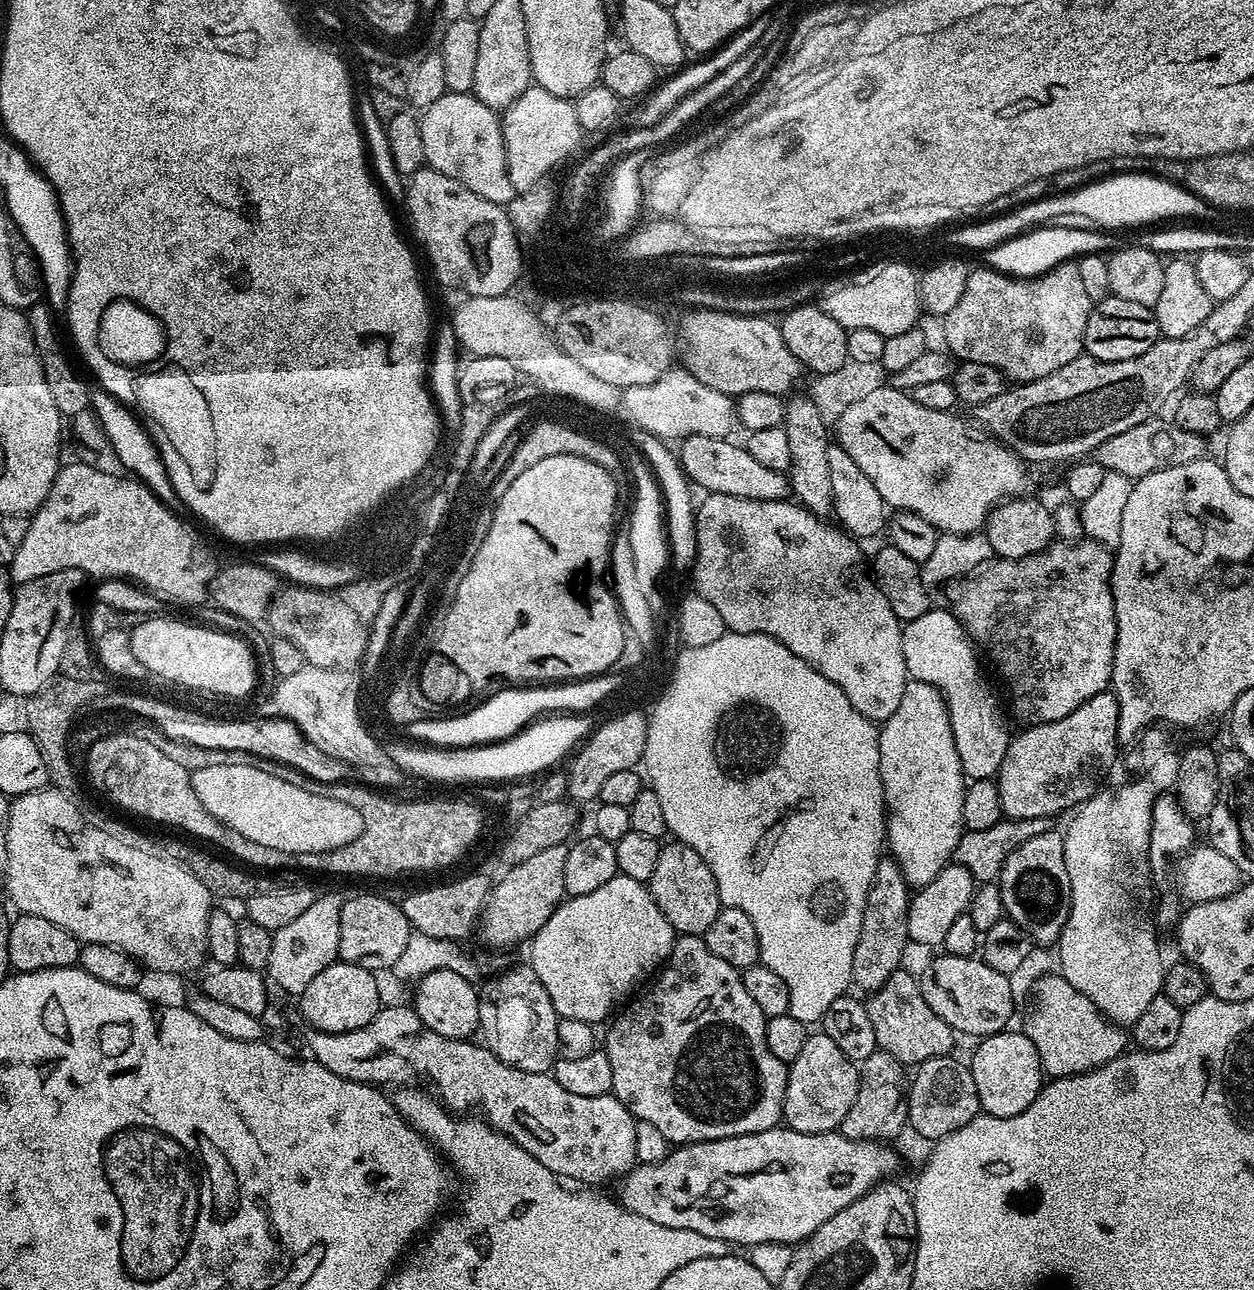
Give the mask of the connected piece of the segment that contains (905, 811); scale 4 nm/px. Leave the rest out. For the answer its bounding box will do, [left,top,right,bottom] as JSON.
[879,679,968,890]

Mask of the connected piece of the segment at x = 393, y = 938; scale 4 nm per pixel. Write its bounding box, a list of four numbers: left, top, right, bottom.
[338,896,414,973]

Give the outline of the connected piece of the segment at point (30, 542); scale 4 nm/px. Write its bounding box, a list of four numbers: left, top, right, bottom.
[10,462,218,604]

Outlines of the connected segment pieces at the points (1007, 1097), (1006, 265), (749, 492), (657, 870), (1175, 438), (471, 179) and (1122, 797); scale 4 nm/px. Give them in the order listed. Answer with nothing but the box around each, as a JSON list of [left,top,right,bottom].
[[970,1030,1046,1118],[985,225,1116,278],[678,436,790,502],[646,842,722,937],[1094,419,1205,482],[418,91,517,206],[1059,726,1180,1026]]

